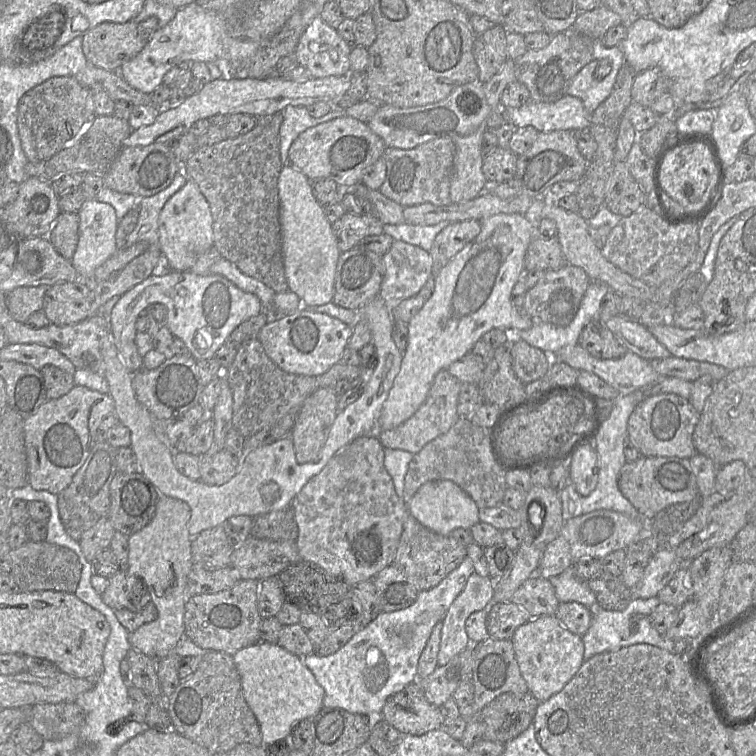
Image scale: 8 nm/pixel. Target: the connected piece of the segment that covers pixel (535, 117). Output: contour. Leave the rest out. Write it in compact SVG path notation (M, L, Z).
M566 95L554 102L530 101L519 108L501 108L502 120L515 128L532 126L539 133L589 129L591 114L582 101Z

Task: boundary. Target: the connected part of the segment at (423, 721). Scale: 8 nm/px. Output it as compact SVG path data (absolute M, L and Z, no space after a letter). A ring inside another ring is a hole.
M416 680L385 702L380 718L402 735L423 735L443 727L444 717L440 708L430 703Z

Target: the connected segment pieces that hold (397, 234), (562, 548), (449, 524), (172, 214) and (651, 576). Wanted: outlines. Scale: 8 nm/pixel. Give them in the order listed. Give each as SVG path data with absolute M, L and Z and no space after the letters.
M442 221L434 225L417 225L402 223L398 225L384 224L384 233L394 240L418 246L430 252L435 237L452 222Z
M559 535L544 547L536 574L550 579L571 568L572 565L569 543L564 536Z
M450 480L428 481L421 485L408 503L407 509L424 527L440 535L450 535L457 528L470 529L480 521L476 503Z
M187 179L185 185L164 205L158 221L160 251L173 271L190 271L199 256L214 246L213 218L198 185Z
M660 549L652 556L640 582L632 590L632 598L647 599L668 584L682 567L682 561L670 549Z

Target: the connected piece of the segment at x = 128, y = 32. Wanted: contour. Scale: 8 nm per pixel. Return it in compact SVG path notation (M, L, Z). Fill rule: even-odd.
M133 20L104 22L83 35L82 50L89 65L119 71L147 42L138 35L138 24Z

